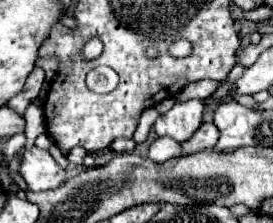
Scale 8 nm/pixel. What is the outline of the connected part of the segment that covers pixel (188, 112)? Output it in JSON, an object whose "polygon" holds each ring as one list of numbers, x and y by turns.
{"polygon":[[177,100,175,106,157,118,153,124,157,136,169,136,177,142,183,142,193,136,201,126,201,116,209,100]]}

